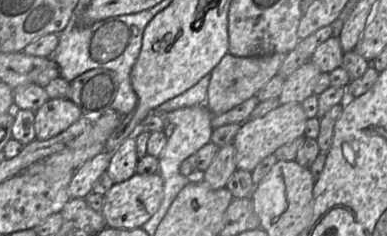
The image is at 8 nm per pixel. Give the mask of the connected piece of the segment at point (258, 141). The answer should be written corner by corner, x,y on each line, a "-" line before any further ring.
287,103
281,104
263,117
242,123
232,143
235,148
237,169
252,172
264,158
272,155
279,147
291,143
299,137
305,137
307,119
301,104

